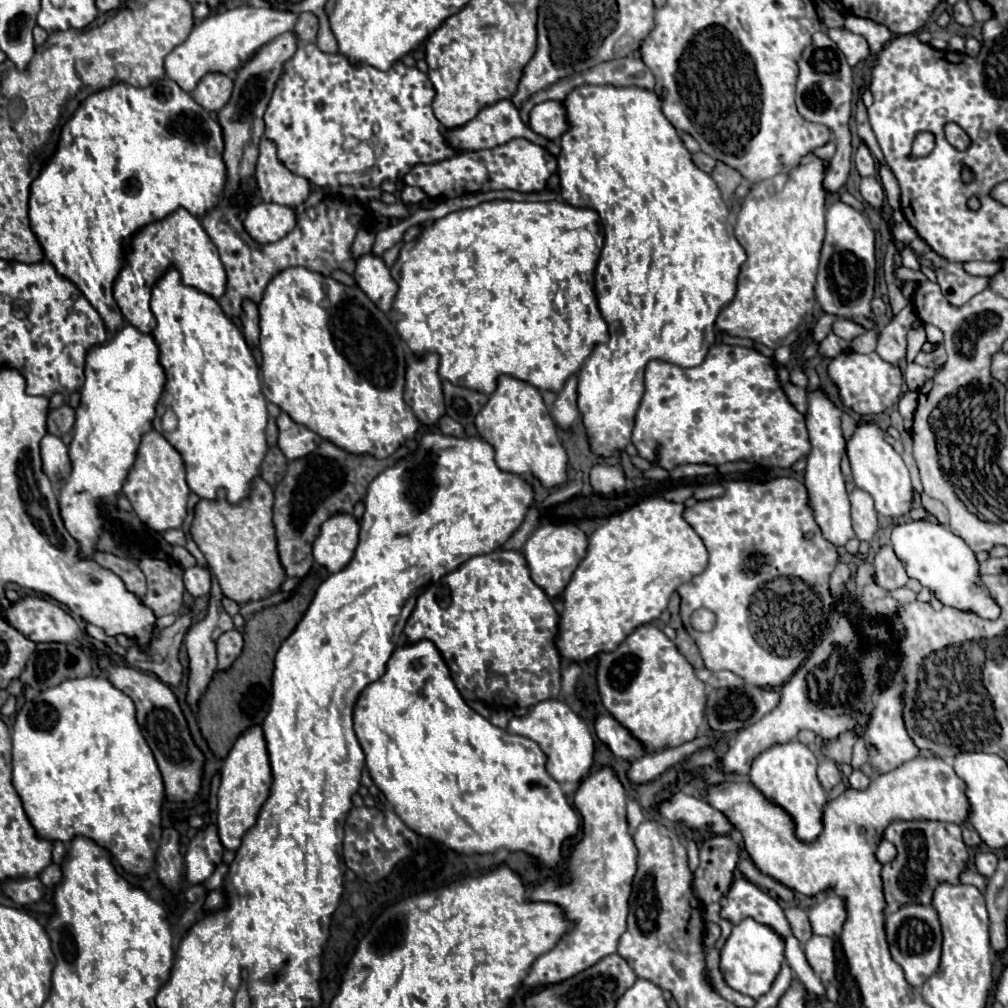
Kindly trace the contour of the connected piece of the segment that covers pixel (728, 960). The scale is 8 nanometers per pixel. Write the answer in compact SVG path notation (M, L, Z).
M744 919L742 923L734 925L730 937L726 939L720 951L720 969L724 973L726 983L744 995L750 995L752 999L758 999L764 993L768 993L772 981L780 971L782 961L784 939L770 925L762 925L754 919Z

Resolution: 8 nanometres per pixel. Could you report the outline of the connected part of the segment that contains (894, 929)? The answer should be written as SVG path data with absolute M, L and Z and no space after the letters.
M908 905L900 911L886 917L886 937L890 945L890 953L894 961L904 969L906 981L912 987L922 987L928 977L938 971L940 965L940 947L942 947L942 931L938 913L932 905Z

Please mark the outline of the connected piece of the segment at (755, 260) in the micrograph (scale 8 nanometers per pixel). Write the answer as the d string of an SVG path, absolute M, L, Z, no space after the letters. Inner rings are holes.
M812 153L806 155L798 167L788 173L780 173L772 179L760 181L752 185L750 193L744 197L740 213L736 217L734 235L738 243L746 249L748 259L740 267L736 295L728 307L724 307L716 319L716 327L734 337L748 337L752 341L760 341L770 349L778 349L782 345L792 345L798 337L814 323L814 307L816 307L816 273L818 259L824 241L824 201L826 191L822 187L824 167L818 157Z

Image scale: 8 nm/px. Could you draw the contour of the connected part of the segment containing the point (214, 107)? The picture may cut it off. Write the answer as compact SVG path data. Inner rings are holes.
M206 73L196 89L192 91L192 97L196 103L200 103L206 111L218 111L228 103L232 95L232 79L224 73Z

